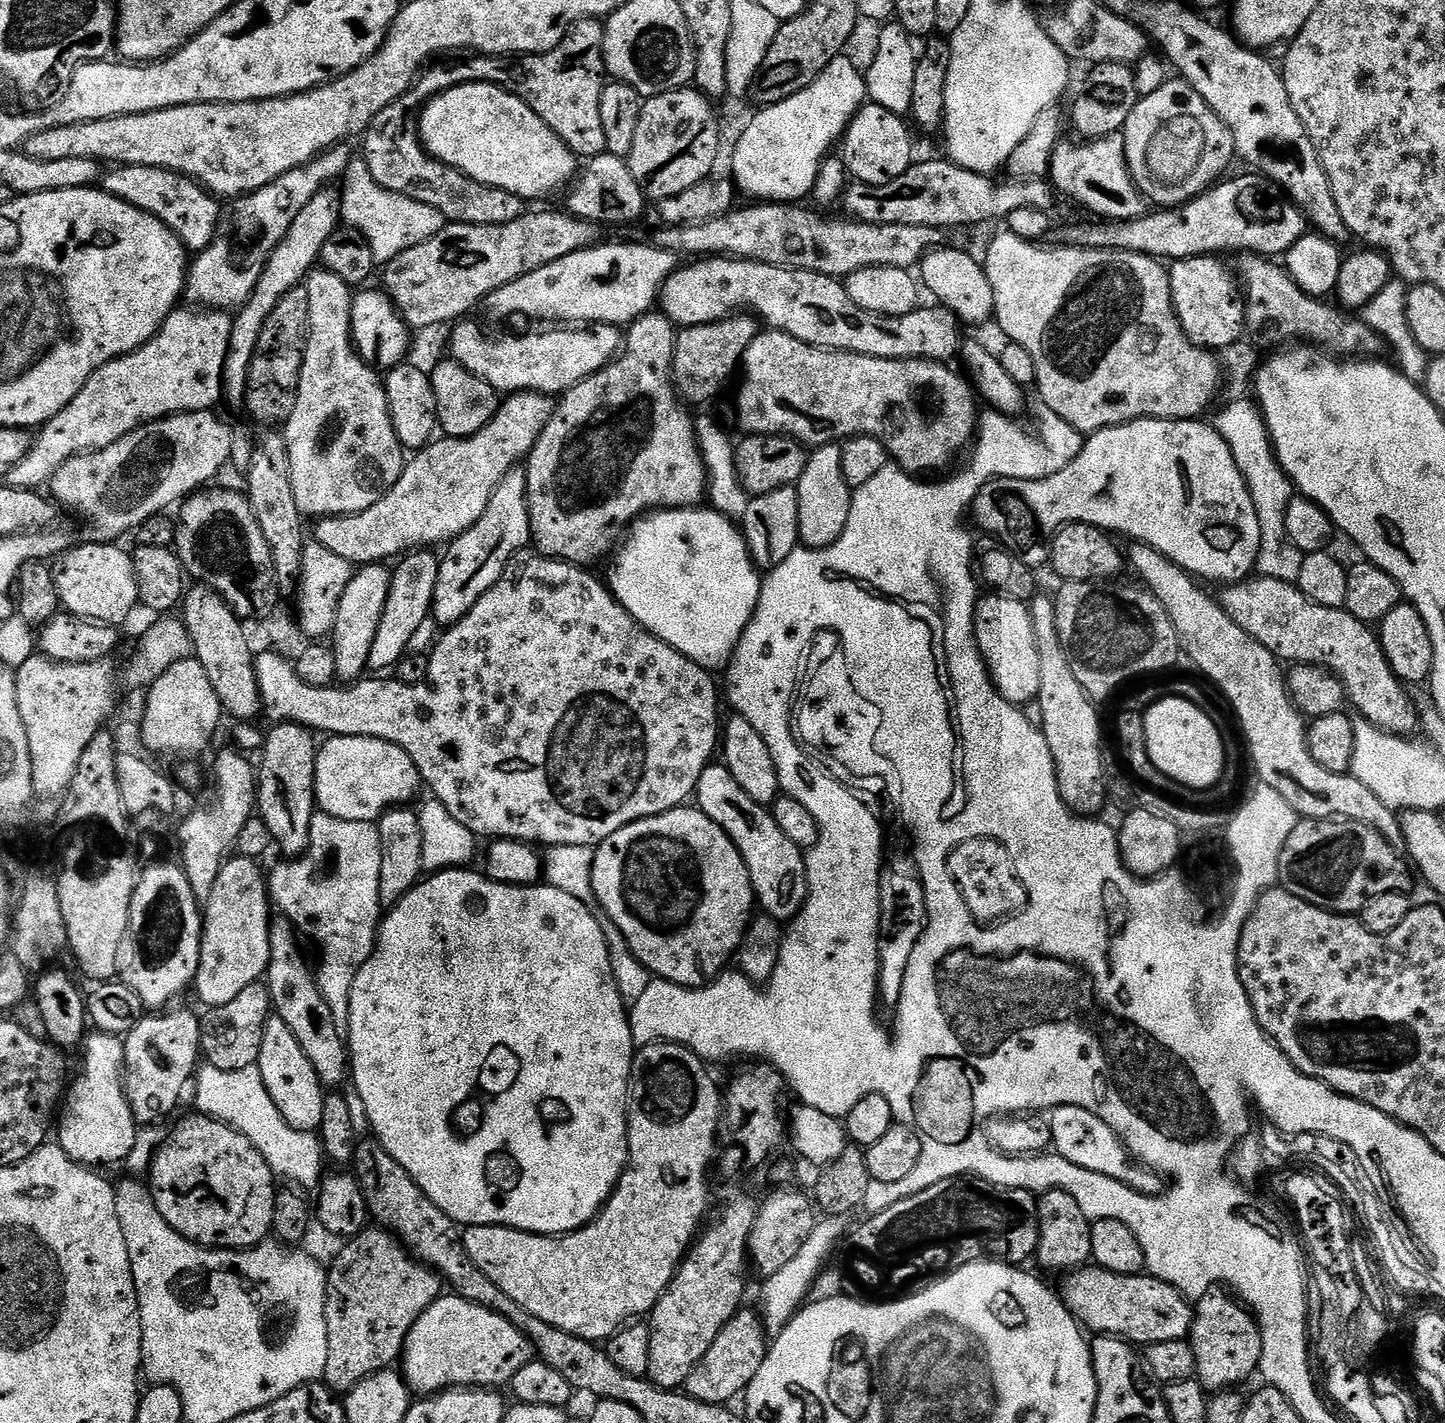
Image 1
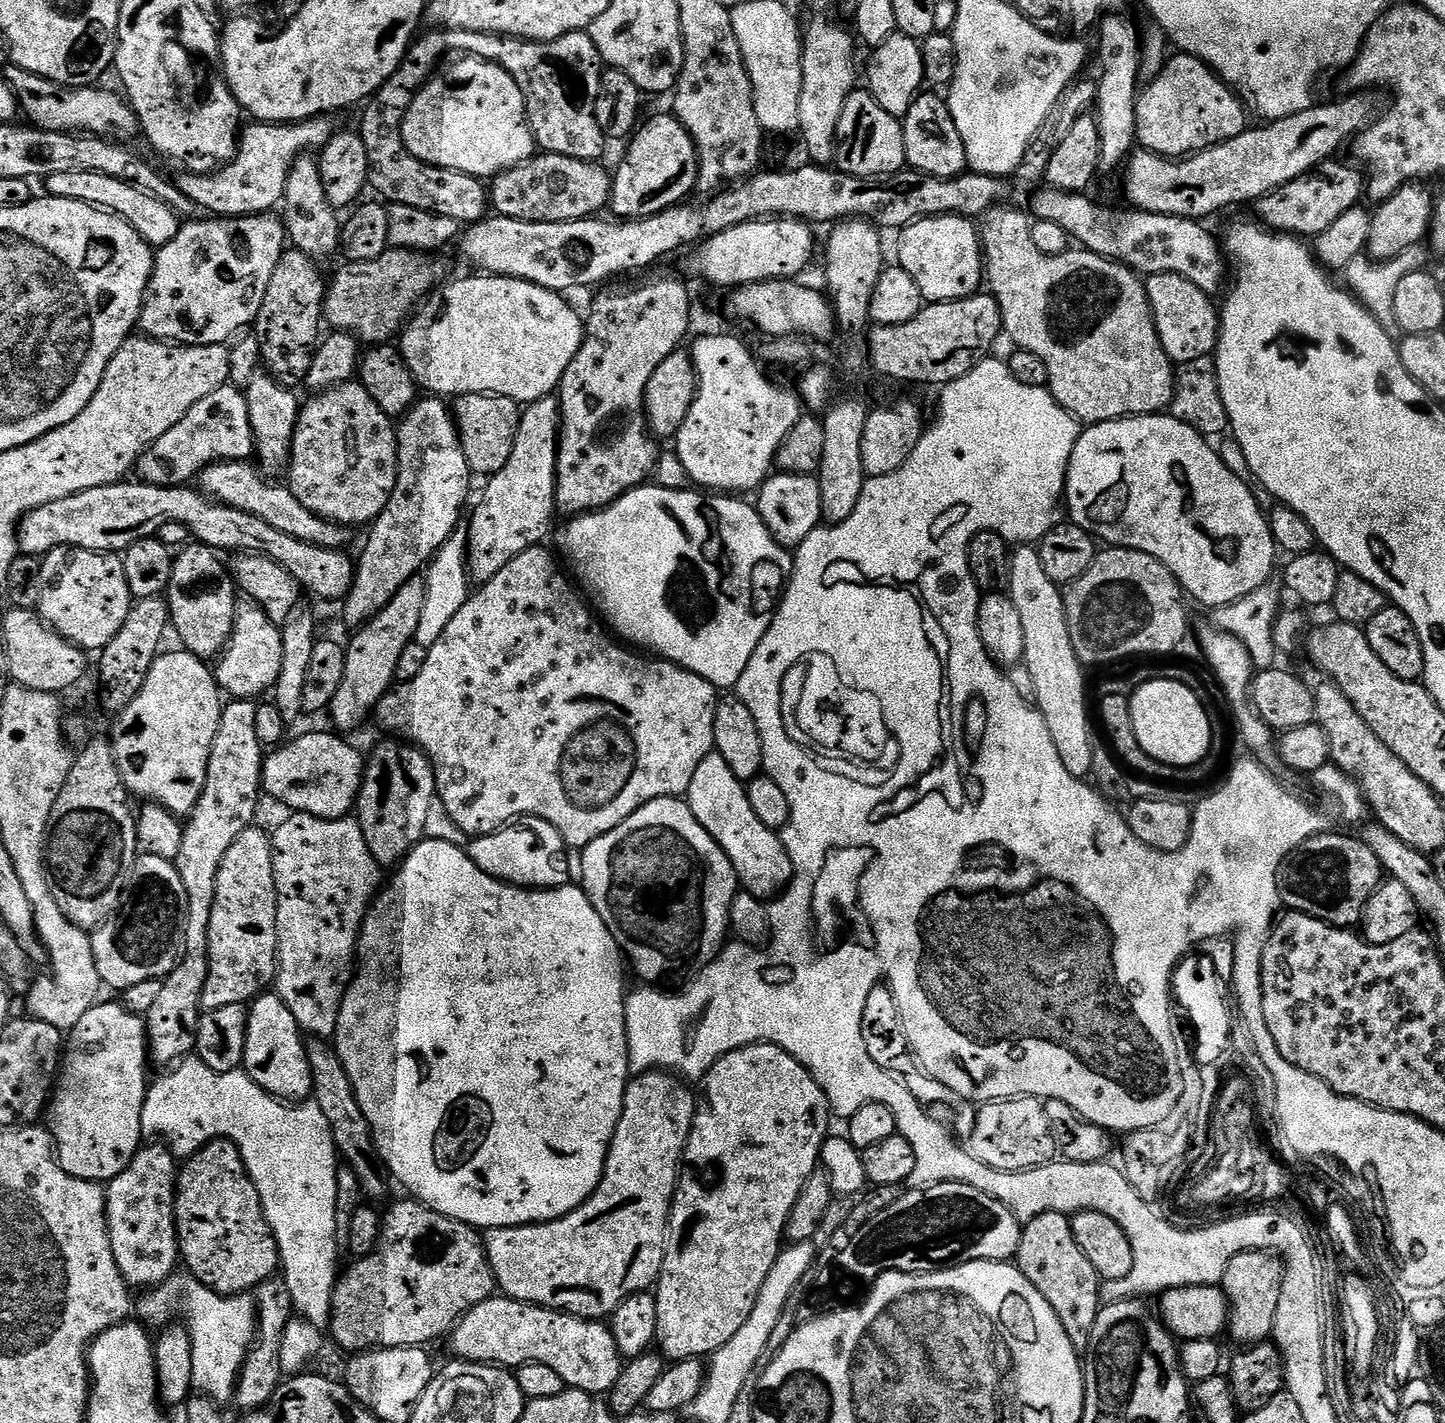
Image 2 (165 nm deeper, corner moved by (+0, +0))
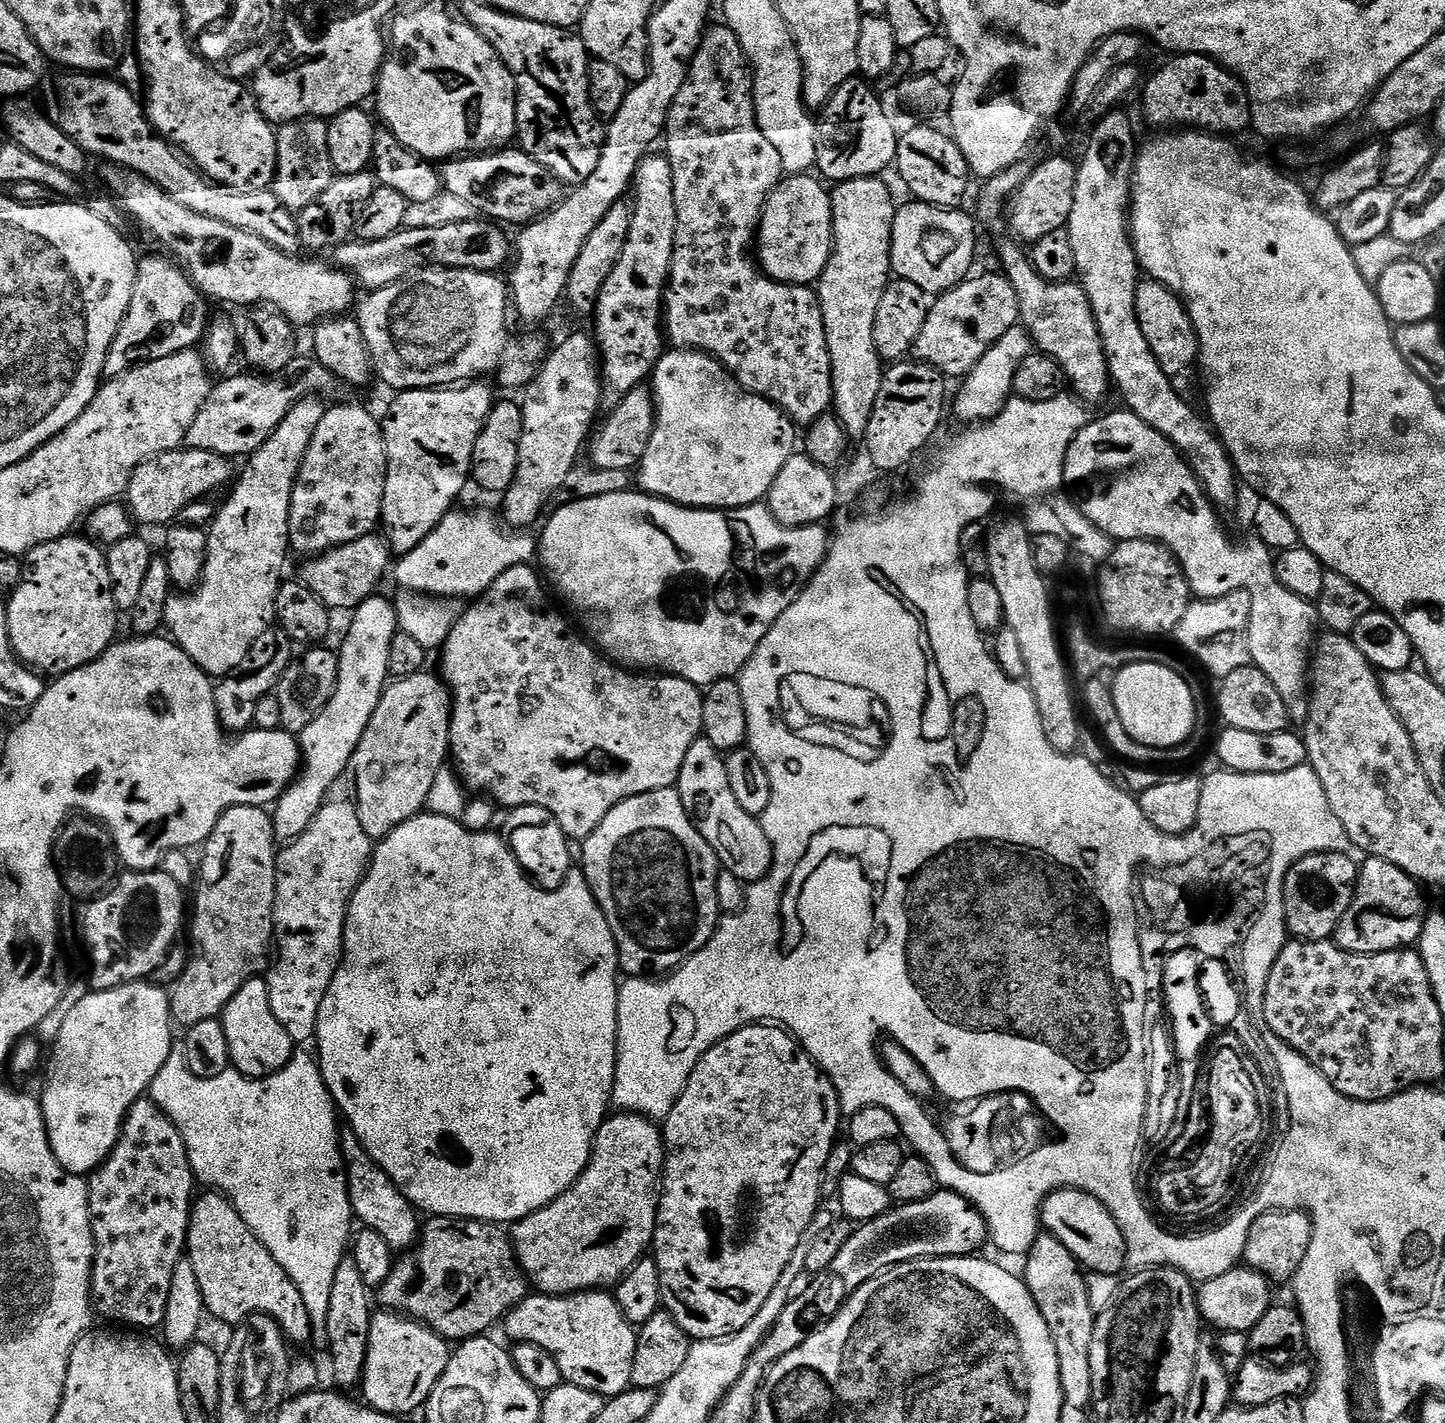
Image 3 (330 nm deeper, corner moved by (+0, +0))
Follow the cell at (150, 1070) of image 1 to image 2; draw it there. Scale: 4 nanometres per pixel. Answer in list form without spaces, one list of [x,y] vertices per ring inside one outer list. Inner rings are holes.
[[[232,698],[221,707],[218,730],[208,755],[208,781],[183,825],[182,846],[174,861],[186,890],[182,955],[176,969],[164,977],[162,994],[158,994],[154,1006],[146,1013],[148,1050],[153,1065],[175,1065],[191,1057],[196,1047],[196,1027],[202,1015],[200,995],[208,977],[208,931],[214,894],[218,890],[218,870],[222,858],[226,858],[226,850],[234,846],[234,838],[253,827],[256,803],[262,797],[266,752],[254,730],[256,705],[252,698]]]

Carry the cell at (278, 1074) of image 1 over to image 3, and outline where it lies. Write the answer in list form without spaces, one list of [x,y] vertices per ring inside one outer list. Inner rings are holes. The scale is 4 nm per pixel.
[[[253,978],[230,998],[222,1013],[222,1023],[226,1032],[226,1042],[230,1042],[231,1067],[244,1076],[259,1078],[282,1070],[292,1060],[294,1045],[290,1034],[286,1034],[282,1022],[274,1018],[270,1010],[268,982],[264,978]]]

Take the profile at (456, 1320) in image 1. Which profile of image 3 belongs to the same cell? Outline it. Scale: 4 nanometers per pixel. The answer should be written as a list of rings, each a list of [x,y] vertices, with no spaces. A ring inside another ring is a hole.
[[[611,1291],[577,1292],[571,1298],[532,1299],[525,1298],[506,1317],[512,1342],[542,1346],[546,1354],[556,1358],[565,1381],[594,1390],[605,1398],[622,1394],[630,1387],[638,1332],[622,1314]]]

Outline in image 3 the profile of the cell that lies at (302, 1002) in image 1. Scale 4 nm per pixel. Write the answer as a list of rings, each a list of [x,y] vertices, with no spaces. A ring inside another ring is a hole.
[[[345,1127],[340,1133],[340,1157],[344,1159],[344,1173],[348,1179],[353,1217],[363,1227],[374,1230],[374,1234],[382,1237],[393,1253],[404,1254],[415,1248],[422,1227],[418,1209],[408,1201],[406,1194],[402,1194],[402,1190],[392,1181],[390,1174],[386,1174],[386,1170],[382,1170],[382,1166],[378,1166],[378,1162],[370,1158],[370,1154],[364,1149],[358,1134],[354,1134],[352,1128]]]

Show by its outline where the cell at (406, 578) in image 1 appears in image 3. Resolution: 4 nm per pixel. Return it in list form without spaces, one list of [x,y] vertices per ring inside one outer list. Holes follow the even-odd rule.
[[[377,594],[366,598],[366,602],[358,605],[351,616],[352,621],[348,624],[348,633],[345,634],[340,648],[338,647],[340,658],[338,662],[338,686],[330,698],[330,702],[326,702],[326,710],[322,710],[322,714],[318,714],[318,718],[314,718],[314,722],[310,722],[310,726],[306,726],[306,730],[299,733],[302,771],[274,805],[272,825],[276,839],[280,842],[294,841],[304,833],[306,826],[310,826],[310,822],[314,822],[318,810],[329,799],[330,793],[328,791],[335,786],[336,779],[348,772],[348,764],[352,761],[354,750],[358,746],[358,742],[362,742],[362,734],[366,734],[366,726],[370,726],[370,718],[374,718],[374,710],[378,710],[380,699],[390,680],[388,674],[390,642],[394,642],[400,627],[396,617],[395,603],[389,597],[387,600],[383,594]]]

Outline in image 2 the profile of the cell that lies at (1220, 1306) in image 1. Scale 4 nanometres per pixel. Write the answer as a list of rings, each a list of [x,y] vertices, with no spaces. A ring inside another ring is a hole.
[[[1268,1250],[1239,1252],[1224,1266],[1222,1287],[1228,1299],[1230,1315],[1227,1331],[1240,1346],[1263,1344],[1276,1331],[1278,1298],[1282,1298],[1284,1261]]]

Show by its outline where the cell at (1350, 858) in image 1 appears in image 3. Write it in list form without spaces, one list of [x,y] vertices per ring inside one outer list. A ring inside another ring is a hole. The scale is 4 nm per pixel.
[[[1315,852],[1292,863],[1284,884],[1284,924],[1289,937],[1297,940],[1332,940],[1335,937],[1342,914],[1346,914],[1356,896],[1358,864],[1350,857],[1348,852]]]

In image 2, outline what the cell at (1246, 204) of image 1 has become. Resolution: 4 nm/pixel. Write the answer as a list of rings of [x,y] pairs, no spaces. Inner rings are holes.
[[[1333,158],[1322,162],[1305,176],[1294,178],[1294,182],[1286,182],[1286,186],[1275,188],[1268,196],[1255,201],[1254,209],[1260,215],[1257,216],[1259,223],[1277,234],[1297,238],[1320,236],[1322,230],[1334,226],[1346,210],[1357,207],[1365,195],[1365,173],[1355,163],[1352,164],[1343,164],[1340,158]]]

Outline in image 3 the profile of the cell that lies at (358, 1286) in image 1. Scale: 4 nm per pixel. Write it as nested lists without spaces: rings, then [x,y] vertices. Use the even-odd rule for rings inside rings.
[[[434,1216],[421,1227],[416,1247],[393,1263],[390,1278],[386,1278],[378,1296],[381,1309],[419,1320],[449,1342],[463,1342],[485,1335],[489,1331],[487,1328],[494,1327],[499,1320],[501,1323],[529,1292],[530,1281],[516,1261],[509,1233],[501,1225],[487,1220]]]

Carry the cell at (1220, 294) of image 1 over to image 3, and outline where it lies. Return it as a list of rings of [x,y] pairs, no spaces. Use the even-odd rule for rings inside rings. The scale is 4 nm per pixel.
[[[1144,278],[1136,286],[1134,310],[1138,314],[1138,326],[1142,326],[1146,343],[1150,350],[1154,350],[1154,358],[1158,358],[1158,366],[1162,366],[1162,370],[1166,370],[1166,374],[1173,378],[1187,373],[1187,368],[1197,363],[1200,354],[1200,340],[1196,336],[1196,327],[1188,313],[1187,304],[1162,282]]]

